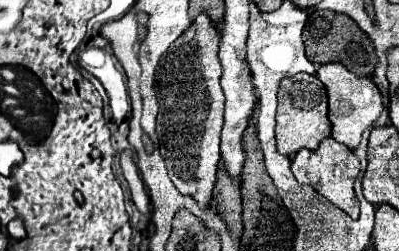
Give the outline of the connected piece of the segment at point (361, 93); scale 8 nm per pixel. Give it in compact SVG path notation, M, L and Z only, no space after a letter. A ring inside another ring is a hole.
M341 63L321 65L319 71L317 71L317 77L325 83L327 95L329 95L329 121L333 125L331 137L337 143L341 143L341 145L345 145L349 149L357 149L363 131L373 127L373 123L379 119L379 115L383 111L381 93L377 89L377 85L369 77L353 75Z

